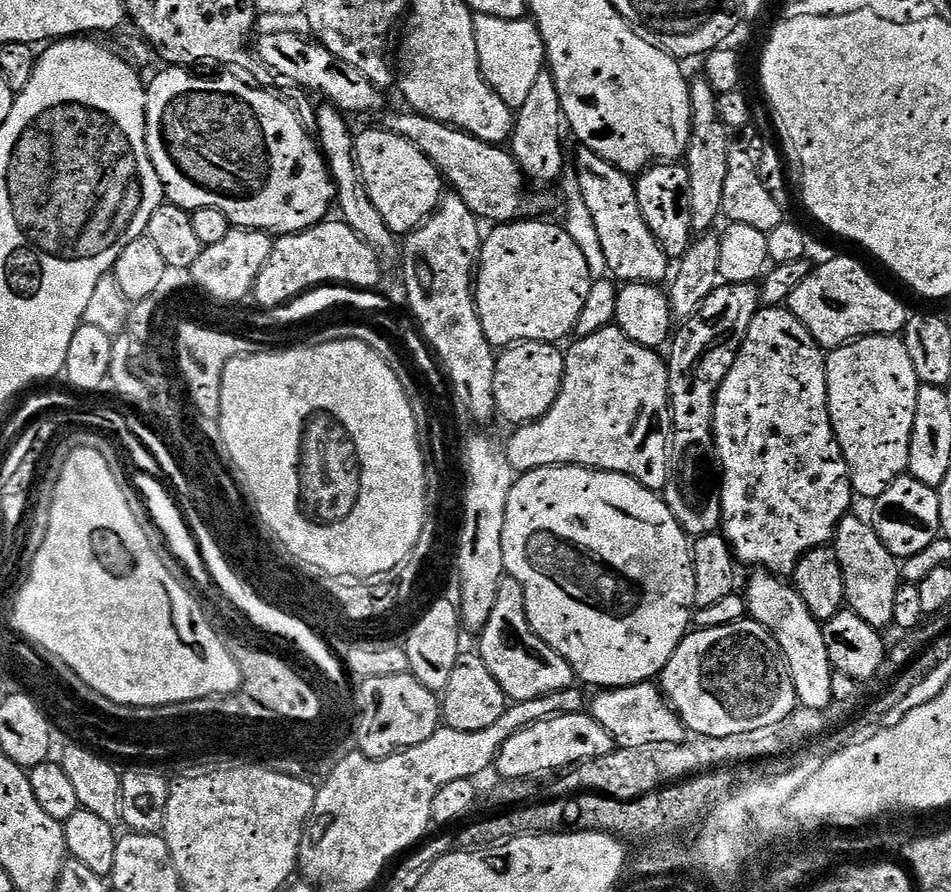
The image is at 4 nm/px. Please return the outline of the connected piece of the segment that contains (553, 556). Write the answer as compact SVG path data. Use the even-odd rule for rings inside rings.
M553 466L550 468L535 468L533 472L526 472L515 477L512 489L509 492L509 501L506 502L505 522L502 526L502 554L504 555L504 570L507 575L518 578L518 582L524 591L526 598L526 614L530 626L538 634L538 638L542 638L547 644L556 651L556 653L566 661L572 668L573 673L577 677L580 676L588 684L597 684L597 689L611 690L614 688L625 688L631 684L642 684L651 681L653 678L659 677L666 665L670 662L670 658L674 654L674 650L680 644L681 640L688 635L690 625L694 620L694 566L692 565L692 550L690 547L690 536L686 533L685 525L680 524L674 518L674 514L668 509L667 504L657 493L651 492L649 488L643 488L636 480L631 480L629 476L623 476L617 472L601 472L595 468L577 468L575 466Z

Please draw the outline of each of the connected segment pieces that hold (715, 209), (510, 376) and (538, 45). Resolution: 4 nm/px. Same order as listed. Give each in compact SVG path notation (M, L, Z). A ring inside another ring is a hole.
M701 78L701 80L693 79L690 84L692 90L692 111L694 113L694 127L692 130L692 141L688 143L688 154L686 157L686 167L688 173L690 174L690 190L692 191L691 194L691 202L692 202L692 230L693 233L696 234L703 234L709 229L713 227L712 224L716 220L716 216L719 217L721 215L720 207L722 206L722 190L726 190L726 170L728 169L728 155L730 154L730 150L732 149L732 144L730 143L730 139L728 140L728 135L730 135L730 129L718 119L718 96L711 84L708 82L707 79Z
M525 342L513 344L501 351L496 357L496 369L494 370L494 402L497 413L512 423L512 426L531 424L534 420L540 420L554 406L554 402L560 393L560 387L564 381L564 352L555 343L538 344Z
M477 15L474 30L485 82L508 103L509 108L519 110L530 95L530 90L534 90L534 82L538 82L540 73L546 68L546 49L540 29L528 18L503 20Z

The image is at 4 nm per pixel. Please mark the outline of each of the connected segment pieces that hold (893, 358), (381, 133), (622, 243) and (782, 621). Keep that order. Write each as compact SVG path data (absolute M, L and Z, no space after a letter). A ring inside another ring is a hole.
M899 335L864 336L827 353L826 378L832 429L852 475L852 491L857 497L865 496L868 502L875 501L899 476L905 475L908 466L910 438L914 430L914 402L918 402L921 385L914 362L910 362L910 354Z
M383 126L368 128L355 137L355 155L375 215L380 215L392 232L415 232L439 208L446 195L446 181L436 163L414 142Z
M581 147L579 151L580 153L576 156L576 176L580 179L578 190L583 193L584 201L594 218L598 238L602 241L602 254L606 254L608 272L620 282L659 285L660 279L668 272L670 257L664 253L662 246L658 246L650 226L646 226L646 218L642 218L642 210L638 206L638 194L633 177L629 173L620 171L610 162L606 162L597 152L592 152L585 147Z
M763 570L753 571L751 575L746 591L748 616L766 626L768 633L778 642L792 675L799 707L824 711L833 702L831 678L834 669L821 621L810 614L806 602L802 602L795 587L787 579Z

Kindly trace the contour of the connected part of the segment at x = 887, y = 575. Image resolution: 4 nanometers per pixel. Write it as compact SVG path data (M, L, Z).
M856 514L845 516L836 528L834 551L844 575L844 599L851 611L877 630L889 627L894 618L894 594L900 589L902 577L896 557L882 546L878 534L867 519L859 520Z

